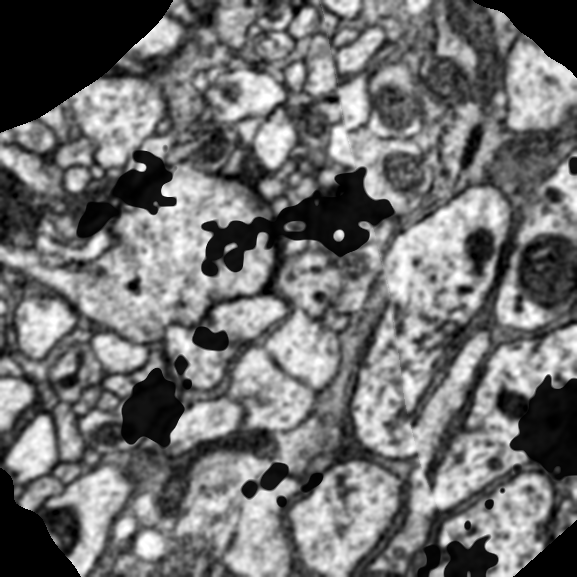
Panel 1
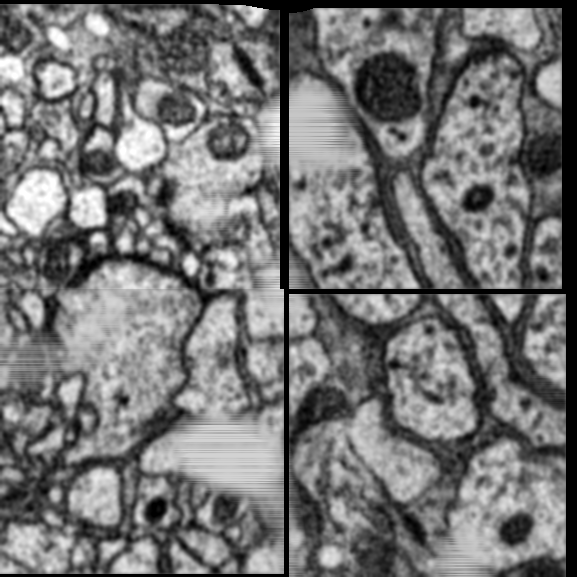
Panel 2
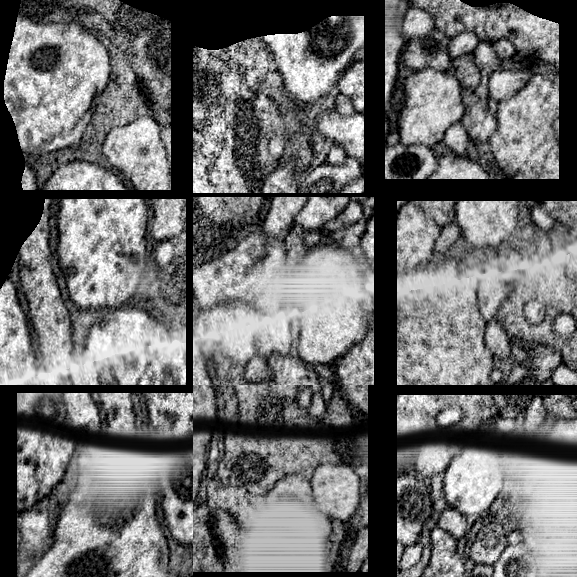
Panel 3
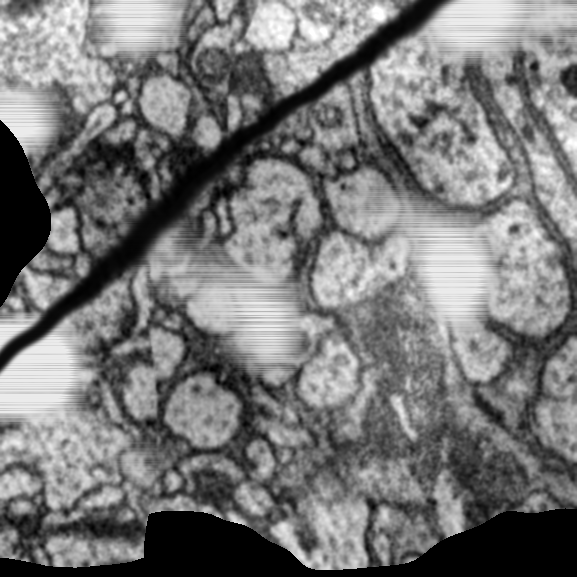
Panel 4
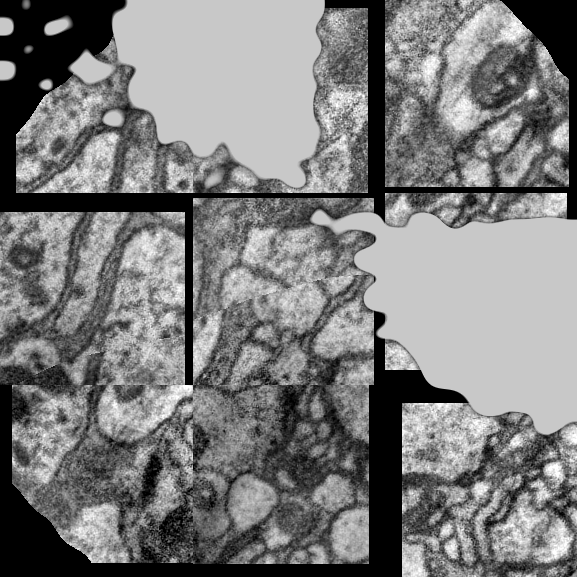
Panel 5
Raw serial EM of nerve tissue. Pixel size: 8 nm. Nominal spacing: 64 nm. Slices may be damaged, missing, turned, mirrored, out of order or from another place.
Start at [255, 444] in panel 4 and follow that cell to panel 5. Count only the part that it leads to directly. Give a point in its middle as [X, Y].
[500, 133]

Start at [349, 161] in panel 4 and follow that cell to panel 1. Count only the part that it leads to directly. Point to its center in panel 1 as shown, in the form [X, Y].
[333, 321]

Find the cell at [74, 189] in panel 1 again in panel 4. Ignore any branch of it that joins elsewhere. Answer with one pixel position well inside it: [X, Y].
[85, 262]

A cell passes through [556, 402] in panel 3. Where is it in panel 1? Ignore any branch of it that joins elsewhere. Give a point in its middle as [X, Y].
[80, 154]

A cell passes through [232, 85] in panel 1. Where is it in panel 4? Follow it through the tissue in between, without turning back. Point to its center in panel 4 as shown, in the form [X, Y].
[165, 103]

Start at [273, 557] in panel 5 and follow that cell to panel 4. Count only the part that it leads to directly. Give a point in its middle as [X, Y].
[206, 19]

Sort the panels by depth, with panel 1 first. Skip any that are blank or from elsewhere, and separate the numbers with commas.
1, 2, 5, 3, 4

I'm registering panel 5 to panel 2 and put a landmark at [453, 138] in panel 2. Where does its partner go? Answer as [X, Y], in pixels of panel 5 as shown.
[2, 316]

